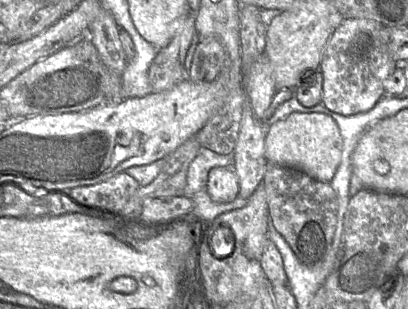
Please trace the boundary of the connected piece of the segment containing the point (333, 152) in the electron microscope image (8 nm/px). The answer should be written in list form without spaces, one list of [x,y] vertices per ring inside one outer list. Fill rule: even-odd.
[[[294,112],[266,129],[267,161],[293,168],[313,179],[330,183],[341,162],[343,141],[336,122],[322,113]]]

